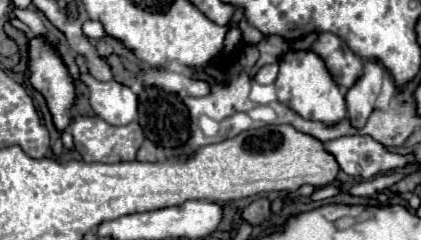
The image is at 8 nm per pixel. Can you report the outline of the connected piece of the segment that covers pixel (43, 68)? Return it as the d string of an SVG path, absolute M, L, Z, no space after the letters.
M44 37L30 39L28 51L30 51L28 61L30 83L44 95L56 129L64 131L70 125L68 109L74 105L76 97L70 73L62 65L62 59L58 57L56 49L48 45Z

